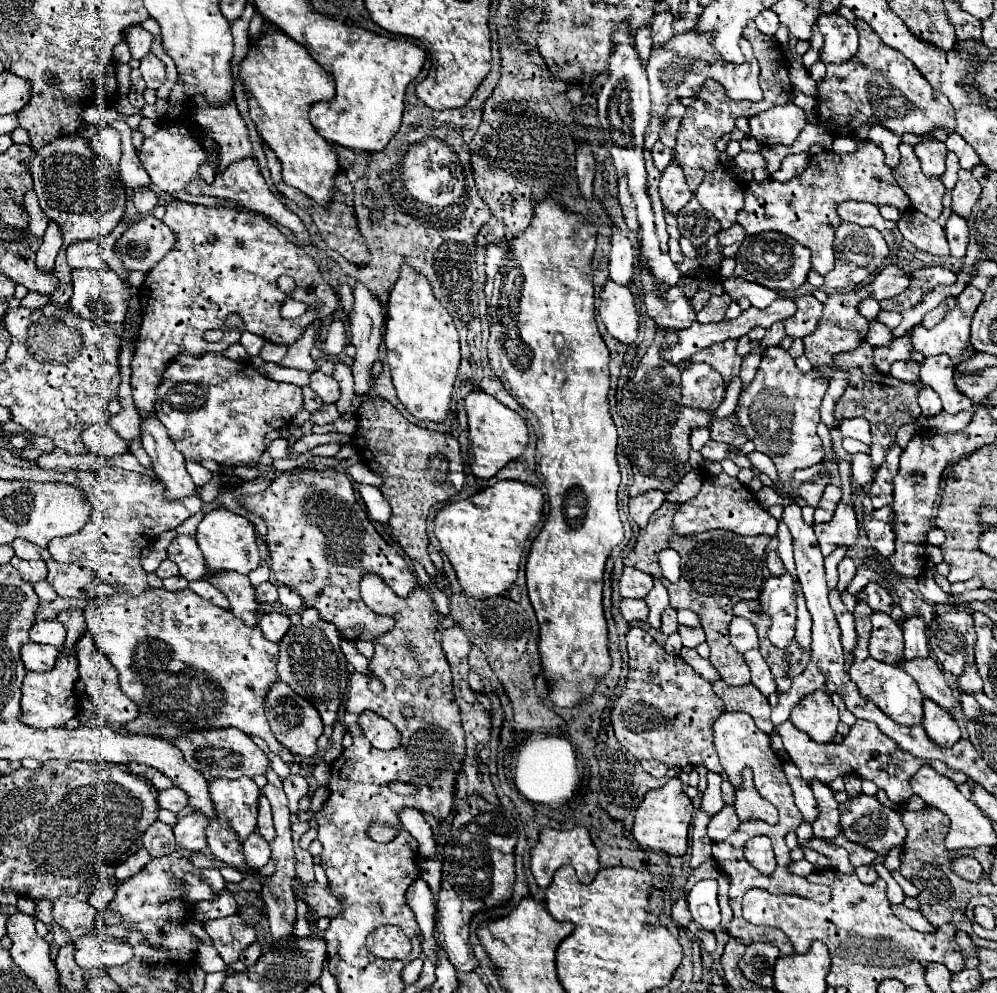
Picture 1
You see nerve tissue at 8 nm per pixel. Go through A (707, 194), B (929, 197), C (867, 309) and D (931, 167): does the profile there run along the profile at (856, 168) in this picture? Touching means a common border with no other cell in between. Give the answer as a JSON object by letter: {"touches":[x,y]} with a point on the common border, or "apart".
{"A":{"touches":[743,203]},"B":{"touches":[902,188]},"C":"apart","D":"apart"}

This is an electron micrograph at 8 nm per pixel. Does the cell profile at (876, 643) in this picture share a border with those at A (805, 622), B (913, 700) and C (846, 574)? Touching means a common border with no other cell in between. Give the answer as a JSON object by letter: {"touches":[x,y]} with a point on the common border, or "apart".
{"A":"apart","B":{"touches":[883,661]},"C":"apart"}

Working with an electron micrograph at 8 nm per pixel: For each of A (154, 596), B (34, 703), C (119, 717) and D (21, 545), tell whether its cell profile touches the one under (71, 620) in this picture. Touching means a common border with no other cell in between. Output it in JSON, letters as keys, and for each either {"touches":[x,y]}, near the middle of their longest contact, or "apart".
{"A":{"touches":[84,620]},"B":{"touches":[67,648]},"C":{"touches":[78,640]},"D":"apart"}

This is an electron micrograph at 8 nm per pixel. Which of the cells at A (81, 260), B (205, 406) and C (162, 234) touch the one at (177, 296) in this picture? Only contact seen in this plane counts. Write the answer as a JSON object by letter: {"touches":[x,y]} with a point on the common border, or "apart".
{"A":"apart","B":{"touches":[169,364]},"C":{"touches":[169,250]}}

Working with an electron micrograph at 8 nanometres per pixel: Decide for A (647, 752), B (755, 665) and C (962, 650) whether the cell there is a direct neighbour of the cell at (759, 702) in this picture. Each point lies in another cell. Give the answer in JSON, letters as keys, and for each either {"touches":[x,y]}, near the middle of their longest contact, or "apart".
{"A":{"touches":[718,696]},"B":{"touches":[759,690]},"C":"apart"}

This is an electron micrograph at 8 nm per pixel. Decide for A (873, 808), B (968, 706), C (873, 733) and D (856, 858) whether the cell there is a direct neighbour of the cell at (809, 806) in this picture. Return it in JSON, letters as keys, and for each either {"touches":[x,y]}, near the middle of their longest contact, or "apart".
{"A":"apart","B":"apart","C":{"touches":[799,771]},"D":"apart"}

